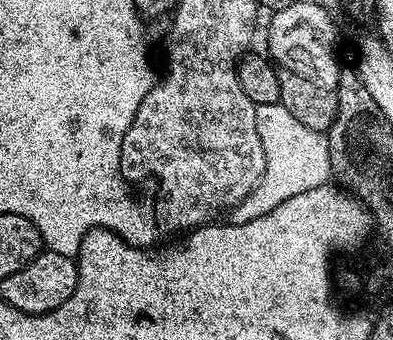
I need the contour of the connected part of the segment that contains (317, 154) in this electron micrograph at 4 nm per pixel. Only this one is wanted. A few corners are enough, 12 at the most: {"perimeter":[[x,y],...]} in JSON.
{"perimeter":[[282,104],[257,105],[259,218],[330,183],[329,141]]}

